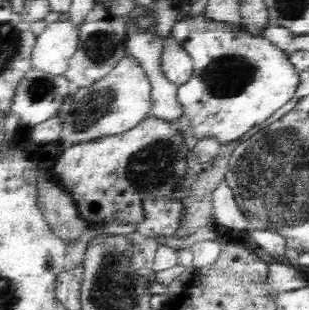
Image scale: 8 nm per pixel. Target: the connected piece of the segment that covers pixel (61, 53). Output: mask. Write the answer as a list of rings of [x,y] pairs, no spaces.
[[[67,20],[49,24],[47,30],[36,38],[31,53],[31,68],[51,76],[64,75],[77,51],[79,32],[80,29],[73,28]]]

